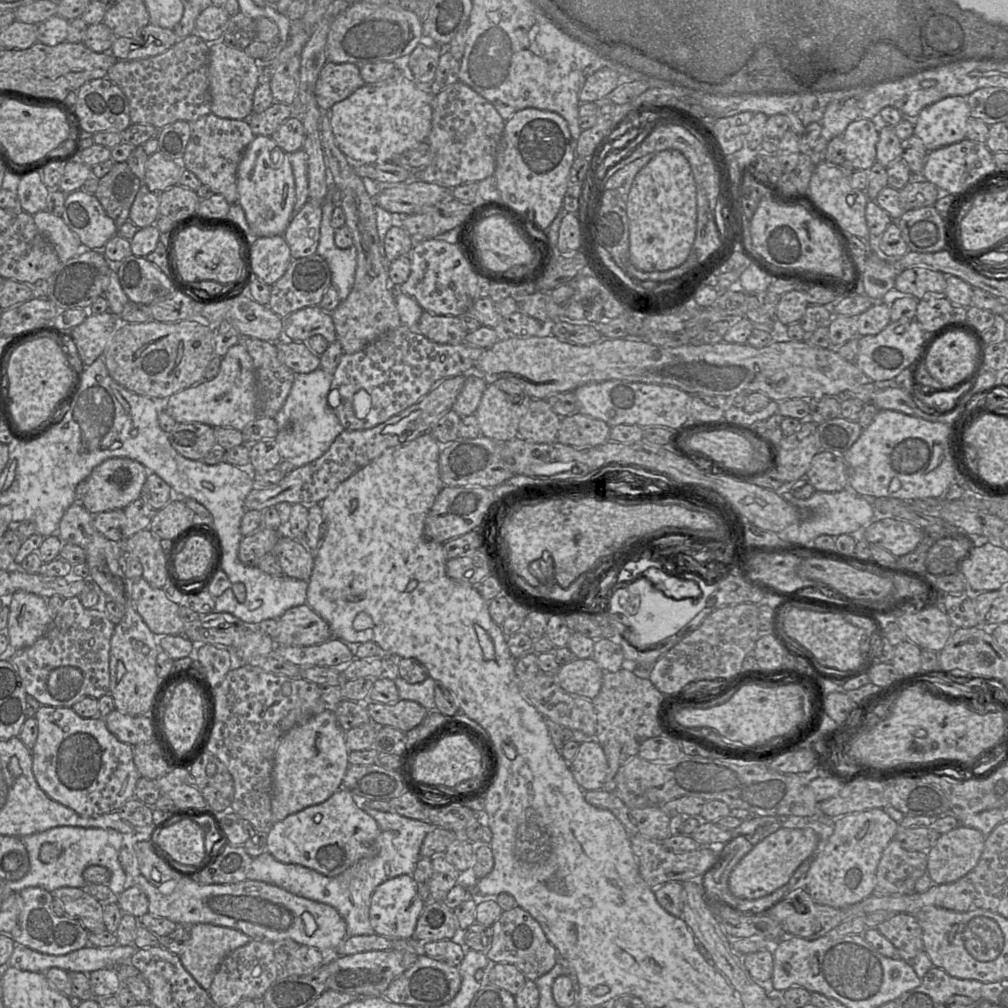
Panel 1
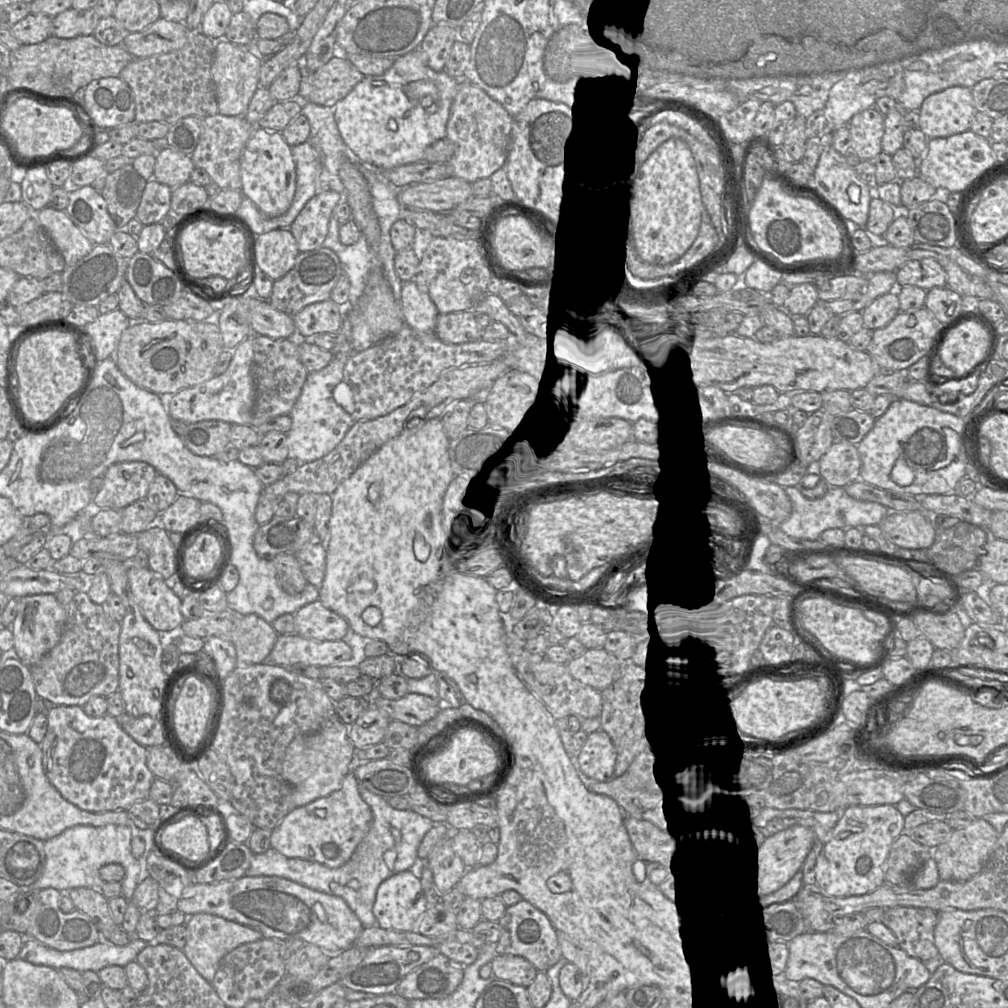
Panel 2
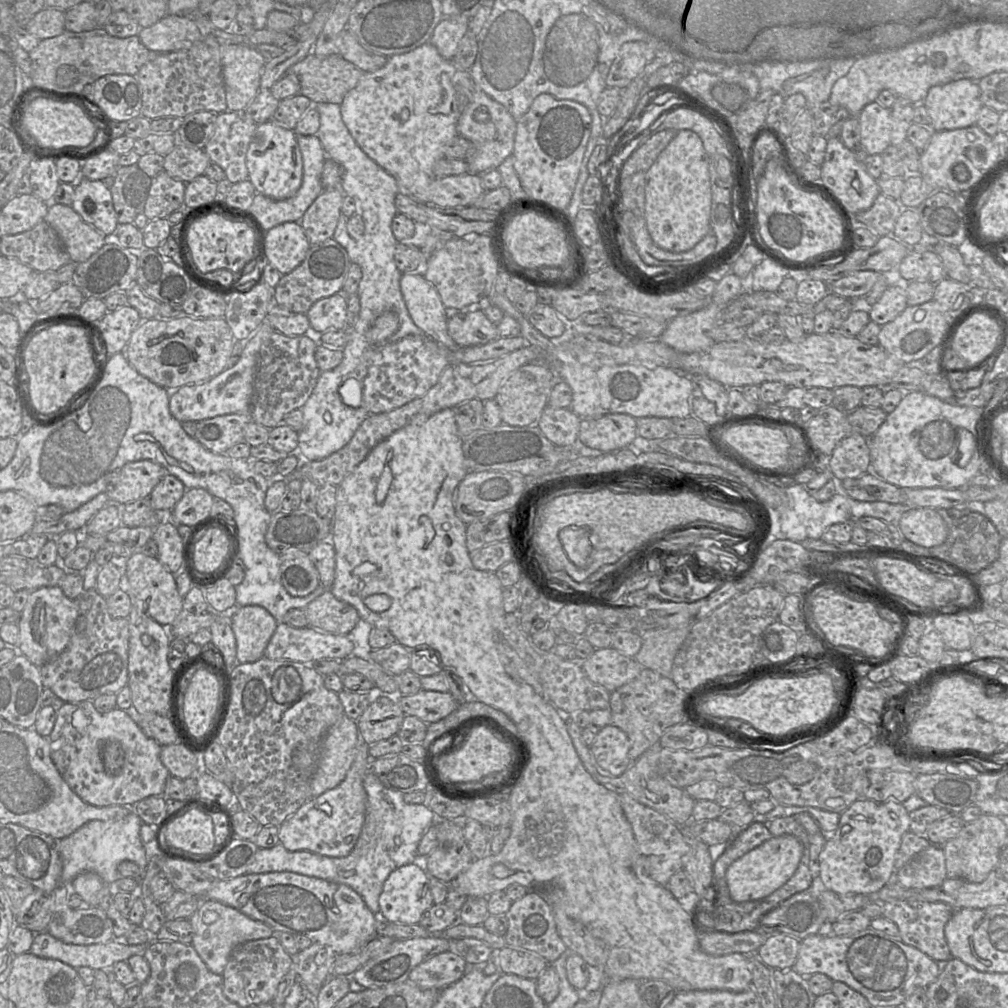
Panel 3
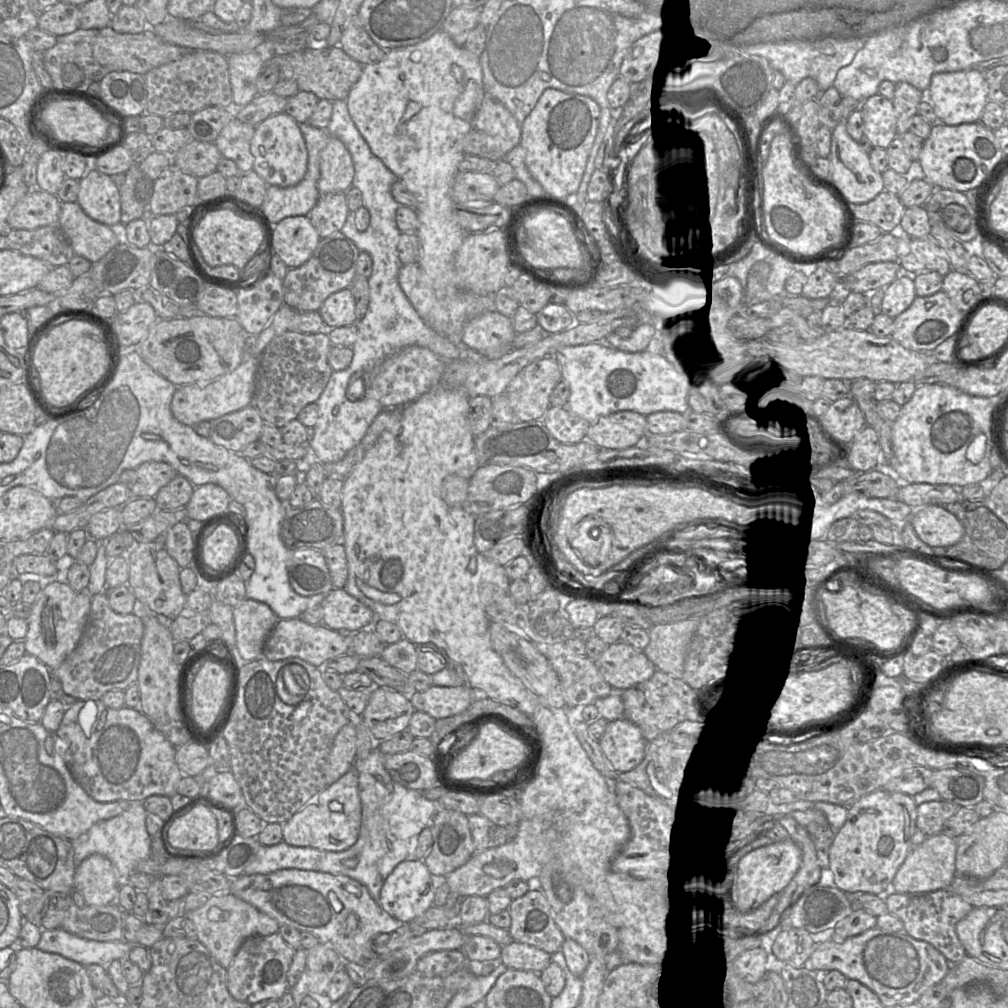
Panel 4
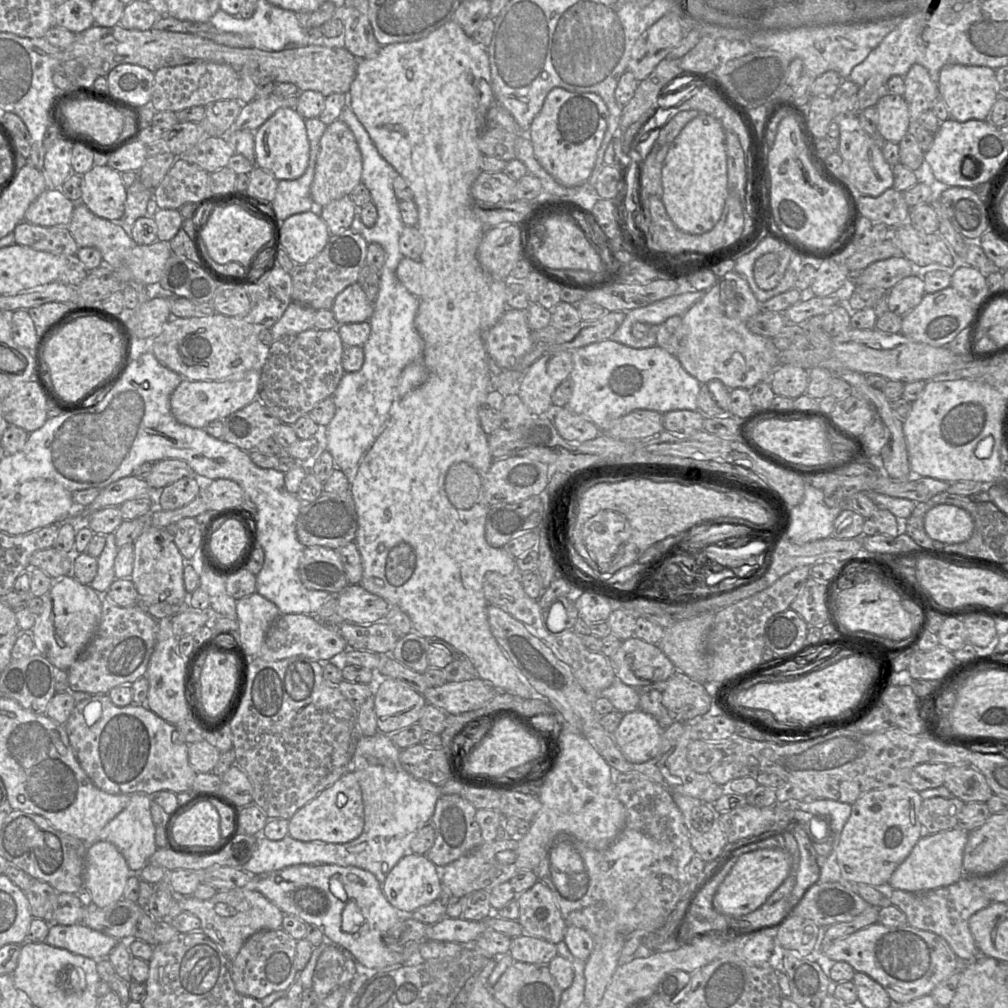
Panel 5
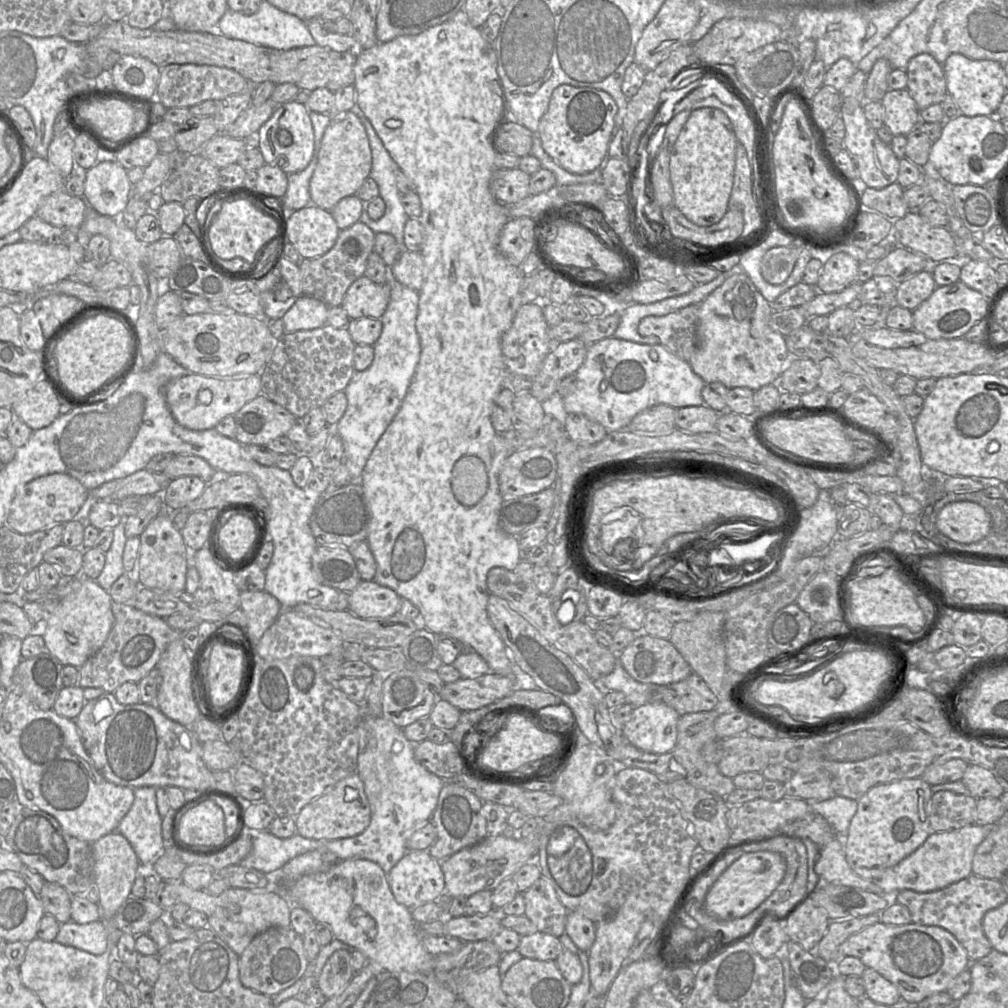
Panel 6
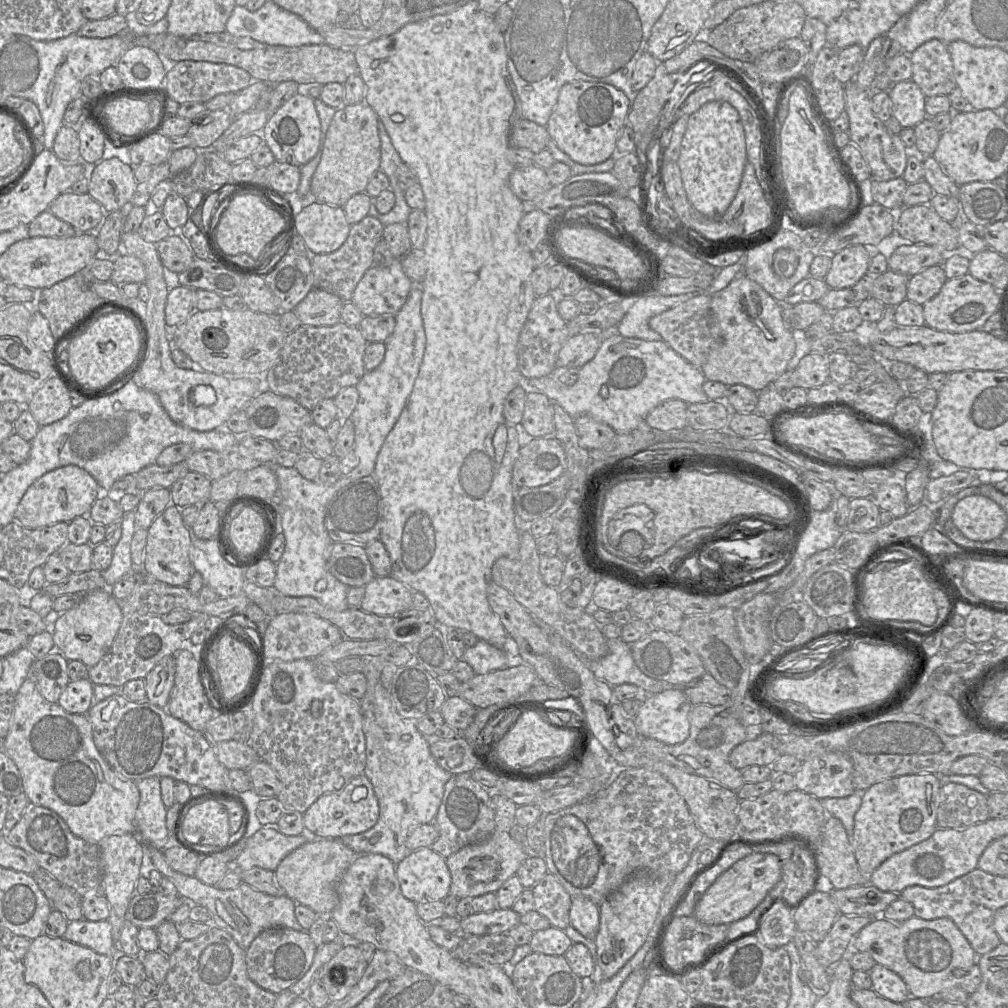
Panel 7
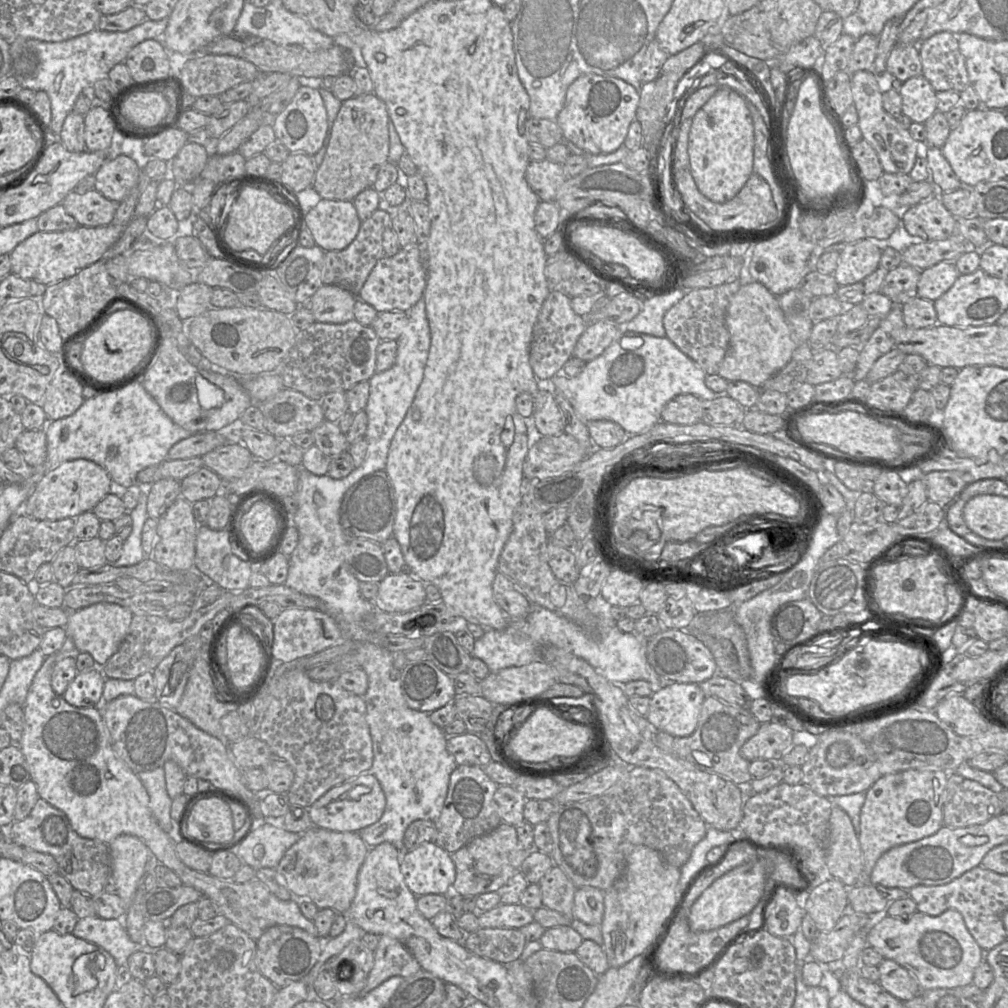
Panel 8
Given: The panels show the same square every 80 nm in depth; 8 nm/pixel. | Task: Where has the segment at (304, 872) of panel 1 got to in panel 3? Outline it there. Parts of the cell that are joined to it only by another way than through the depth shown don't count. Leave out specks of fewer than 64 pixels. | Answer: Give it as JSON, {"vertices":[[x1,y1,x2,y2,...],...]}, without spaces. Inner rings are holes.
{"vertices":[[370,770,364,776,366,814,358,841,349,855,334,858,306,850,289,851,278,843,272,848,259,848,246,874,294,872,330,882,345,884,356,891,370,911,381,919,379,898,383,885,395,869,413,863,420,840,426,830,437,822,434,812,424,804,408,804,404,795,385,787]]}

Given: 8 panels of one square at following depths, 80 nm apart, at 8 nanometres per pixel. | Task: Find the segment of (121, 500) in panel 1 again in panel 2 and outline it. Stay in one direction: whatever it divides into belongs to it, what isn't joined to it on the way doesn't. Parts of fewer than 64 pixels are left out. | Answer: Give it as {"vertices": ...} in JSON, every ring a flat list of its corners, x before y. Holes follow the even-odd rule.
{"vertices":[[142,461,112,464,103,476,91,506,96,509,123,510,130,504,145,499,156,469]]}

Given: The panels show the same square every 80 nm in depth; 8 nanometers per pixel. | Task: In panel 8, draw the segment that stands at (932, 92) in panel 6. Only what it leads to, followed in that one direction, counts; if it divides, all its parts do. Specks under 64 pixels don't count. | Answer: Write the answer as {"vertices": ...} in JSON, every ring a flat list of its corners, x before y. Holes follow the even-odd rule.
{"vertices":[[938,32,918,43,922,64,921,74,936,92,954,90,961,92,969,84,964,56,961,54,957,35]]}

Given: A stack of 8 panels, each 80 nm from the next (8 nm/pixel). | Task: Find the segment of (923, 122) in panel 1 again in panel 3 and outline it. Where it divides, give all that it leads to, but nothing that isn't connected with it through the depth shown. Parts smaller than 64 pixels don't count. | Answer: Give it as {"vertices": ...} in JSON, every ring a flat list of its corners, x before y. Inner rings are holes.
{"vertices":[[961,79,932,86,923,104,931,118,932,131,954,130,975,125,982,107,979,84,971,79]]}

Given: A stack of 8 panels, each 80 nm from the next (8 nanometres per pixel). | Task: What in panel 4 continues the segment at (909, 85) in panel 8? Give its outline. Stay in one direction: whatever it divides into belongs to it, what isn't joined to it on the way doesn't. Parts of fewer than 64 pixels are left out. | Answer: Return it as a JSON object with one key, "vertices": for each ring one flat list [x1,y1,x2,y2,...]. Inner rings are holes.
{"vertices":[[876,94,862,103,860,111,864,123,864,138,870,148,887,148,897,137,893,101]]}

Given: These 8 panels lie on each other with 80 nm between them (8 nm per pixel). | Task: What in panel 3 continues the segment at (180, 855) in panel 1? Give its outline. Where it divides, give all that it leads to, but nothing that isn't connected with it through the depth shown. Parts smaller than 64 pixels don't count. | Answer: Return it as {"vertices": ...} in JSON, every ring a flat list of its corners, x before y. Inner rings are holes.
{"vertices":[[198,809,173,820,163,832,164,843,190,855,201,855,213,846,213,821]]}

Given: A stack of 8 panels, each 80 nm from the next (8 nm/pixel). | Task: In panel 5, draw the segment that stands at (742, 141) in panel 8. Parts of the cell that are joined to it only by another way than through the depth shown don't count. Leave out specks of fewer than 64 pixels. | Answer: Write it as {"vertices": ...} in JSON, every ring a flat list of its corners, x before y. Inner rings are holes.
{"vertices":[[701,113,685,125,671,143,664,160,662,187,662,203,679,230,703,234,716,225,728,196,725,129,720,121]]}

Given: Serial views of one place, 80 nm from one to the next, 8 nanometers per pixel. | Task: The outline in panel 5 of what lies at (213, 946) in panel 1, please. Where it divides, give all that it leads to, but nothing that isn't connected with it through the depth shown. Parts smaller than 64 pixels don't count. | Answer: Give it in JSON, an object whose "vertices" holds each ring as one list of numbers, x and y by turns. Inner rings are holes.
{"vertices":[[249,888,222,890,207,900,199,900,192,895,177,897,182,911,190,912,200,919,200,930,220,947,231,962,250,936,261,930,280,929,285,916,263,894]]}

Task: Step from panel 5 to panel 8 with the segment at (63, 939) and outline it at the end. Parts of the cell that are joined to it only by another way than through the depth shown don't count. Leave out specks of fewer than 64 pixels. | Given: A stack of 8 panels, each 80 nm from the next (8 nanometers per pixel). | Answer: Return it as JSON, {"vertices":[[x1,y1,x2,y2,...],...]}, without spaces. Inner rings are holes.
{"vertices":[[99,917,79,919,72,935,106,950,113,957,117,967,126,965,128,958,136,952,154,954,160,949,133,942,122,919]]}

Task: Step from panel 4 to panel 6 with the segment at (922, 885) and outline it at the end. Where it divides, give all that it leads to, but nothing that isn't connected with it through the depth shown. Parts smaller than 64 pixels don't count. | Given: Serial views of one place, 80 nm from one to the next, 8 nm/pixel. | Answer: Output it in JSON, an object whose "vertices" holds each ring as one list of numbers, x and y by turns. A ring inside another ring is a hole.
{"vertices":[[971,824,959,829,935,832,924,843,897,865,887,869,875,880,885,894,900,890,930,892,942,889,972,874,972,860,979,844,992,830,992,825]]}

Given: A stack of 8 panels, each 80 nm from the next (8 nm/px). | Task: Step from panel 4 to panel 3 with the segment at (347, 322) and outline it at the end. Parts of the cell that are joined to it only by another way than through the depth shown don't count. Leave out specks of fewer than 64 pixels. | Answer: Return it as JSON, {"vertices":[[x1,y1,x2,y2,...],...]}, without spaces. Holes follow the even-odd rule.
{"vertices":[[336,293,316,301,306,312,313,333,337,331,347,327,347,299]]}

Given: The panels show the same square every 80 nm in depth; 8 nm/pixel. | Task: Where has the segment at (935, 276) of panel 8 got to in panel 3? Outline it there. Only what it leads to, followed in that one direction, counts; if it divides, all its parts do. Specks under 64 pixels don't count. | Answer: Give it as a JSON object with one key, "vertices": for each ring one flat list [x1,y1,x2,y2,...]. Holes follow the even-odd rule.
{"vertices":[[890,285,871,306,869,317,882,326,896,318,907,306,905,289,899,285]]}

